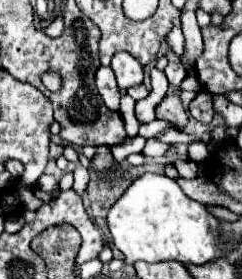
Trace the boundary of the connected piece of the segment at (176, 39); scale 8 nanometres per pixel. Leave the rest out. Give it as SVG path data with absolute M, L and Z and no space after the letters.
M174 26L174 28L170 30L170 34L166 36L166 40L168 40L172 52L176 52L178 56L182 56L182 52L184 52L184 36L182 36L182 28L180 28L180 26Z

